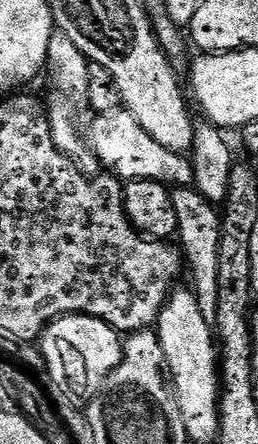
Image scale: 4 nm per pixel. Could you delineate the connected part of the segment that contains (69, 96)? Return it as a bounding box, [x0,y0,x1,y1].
[47,30,103,178]

